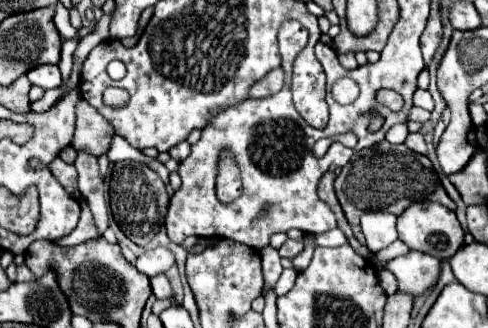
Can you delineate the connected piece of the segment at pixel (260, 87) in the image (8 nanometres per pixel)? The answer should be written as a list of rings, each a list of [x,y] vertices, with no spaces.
[[[276,67],[274,71],[270,71],[266,77],[262,77],[260,81],[256,81],[250,87],[250,97],[266,97],[266,95],[274,95],[282,89],[284,85],[284,71],[280,67]]]

